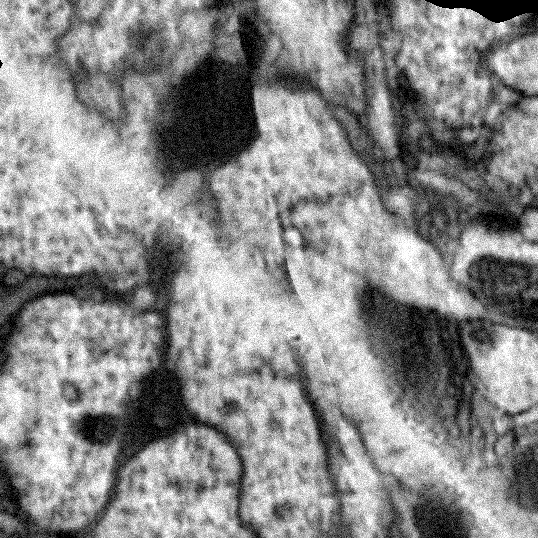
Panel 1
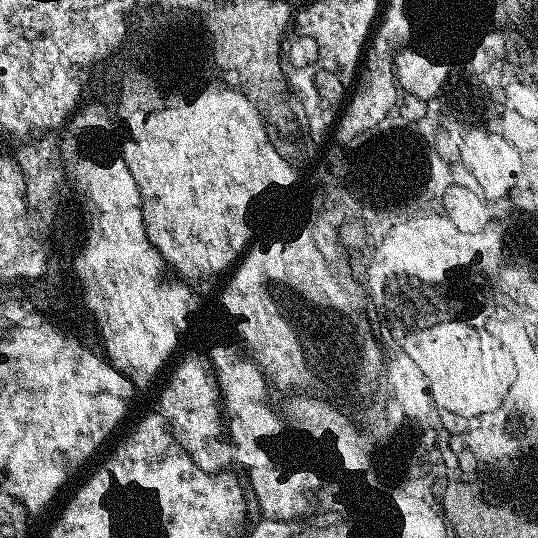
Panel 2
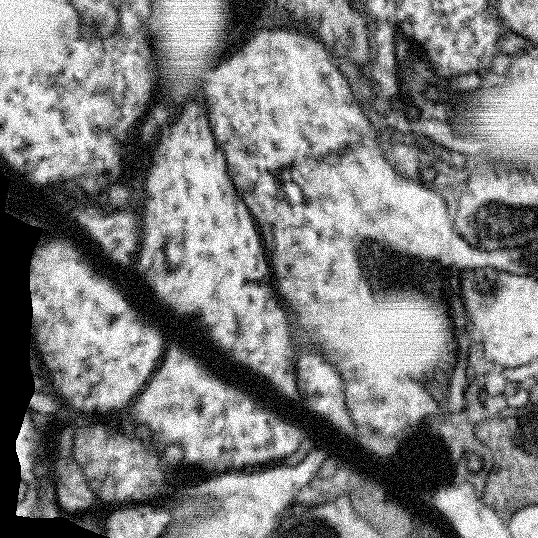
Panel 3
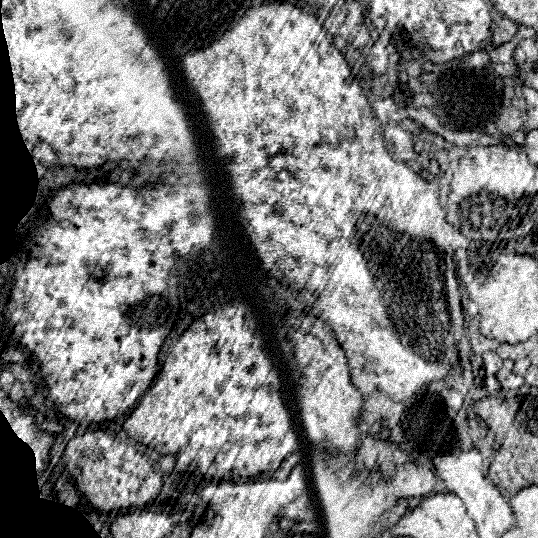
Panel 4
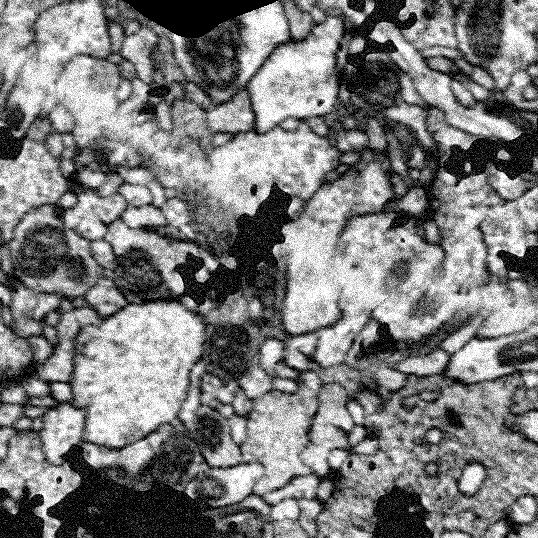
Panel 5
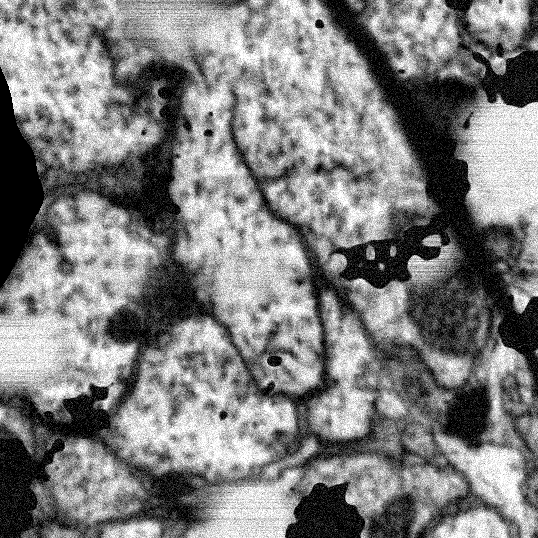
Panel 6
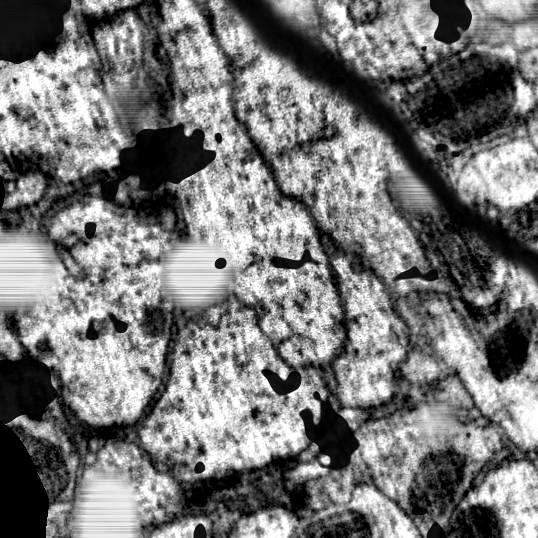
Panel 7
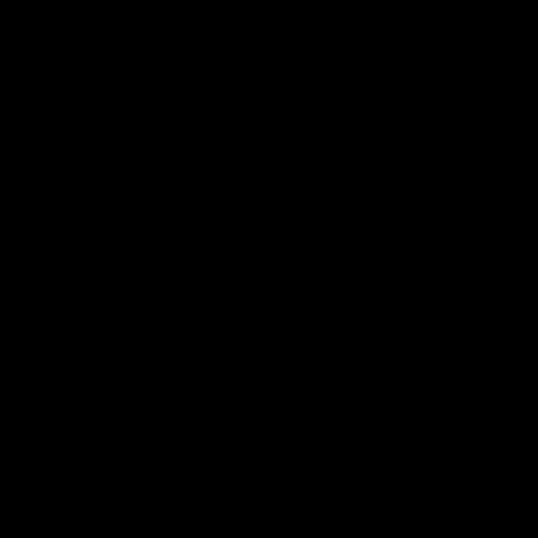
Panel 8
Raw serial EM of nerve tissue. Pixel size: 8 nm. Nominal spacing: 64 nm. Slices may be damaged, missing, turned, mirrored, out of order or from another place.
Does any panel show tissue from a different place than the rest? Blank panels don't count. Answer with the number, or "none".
5

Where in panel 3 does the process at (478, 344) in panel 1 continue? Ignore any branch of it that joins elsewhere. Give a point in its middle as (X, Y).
(517, 320)

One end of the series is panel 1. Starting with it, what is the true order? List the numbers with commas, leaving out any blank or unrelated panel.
1, 3, 4, 6, 7, 2

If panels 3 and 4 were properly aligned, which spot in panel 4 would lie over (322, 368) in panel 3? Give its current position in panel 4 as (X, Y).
(325, 342)

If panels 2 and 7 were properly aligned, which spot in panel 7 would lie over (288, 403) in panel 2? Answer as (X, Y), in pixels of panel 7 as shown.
(407, 301)

